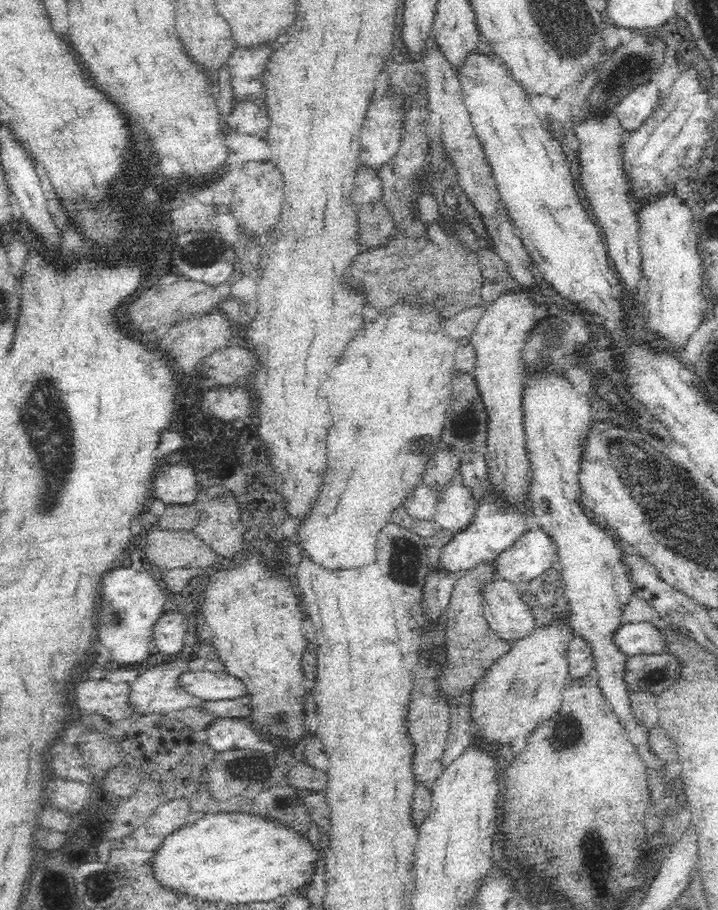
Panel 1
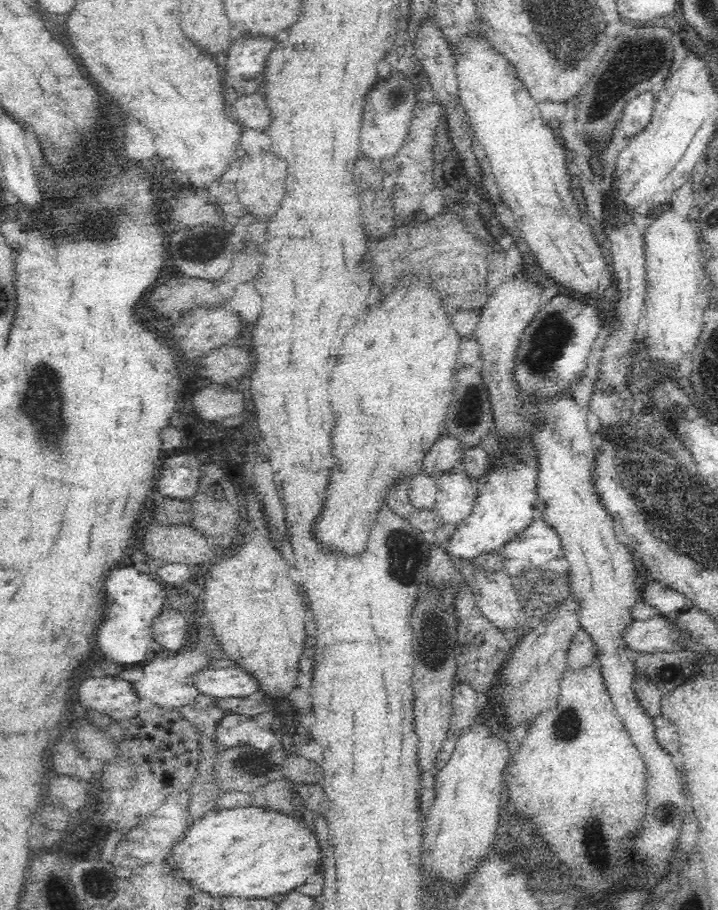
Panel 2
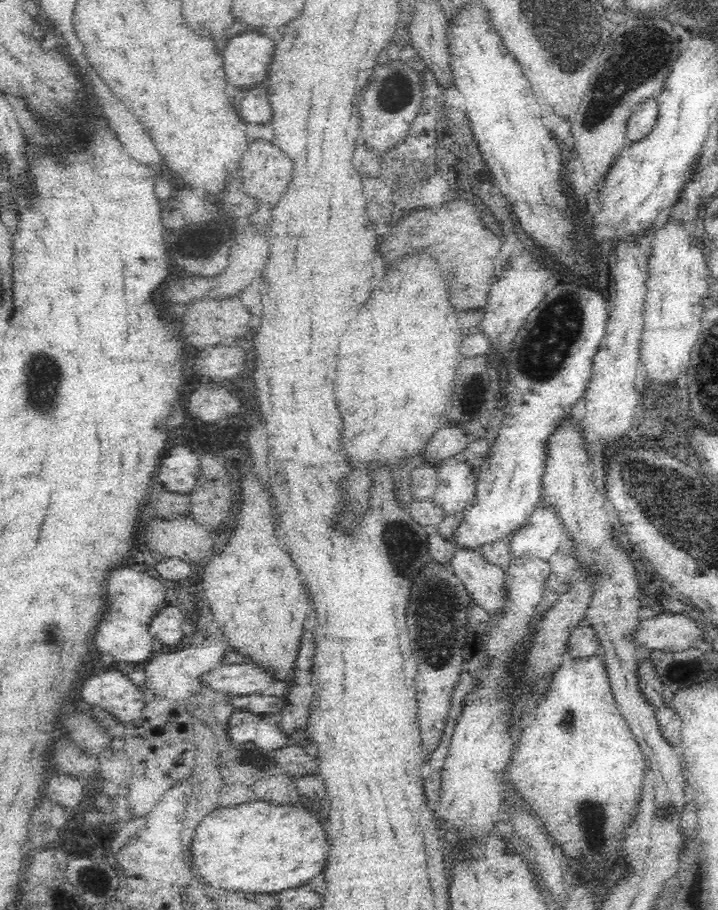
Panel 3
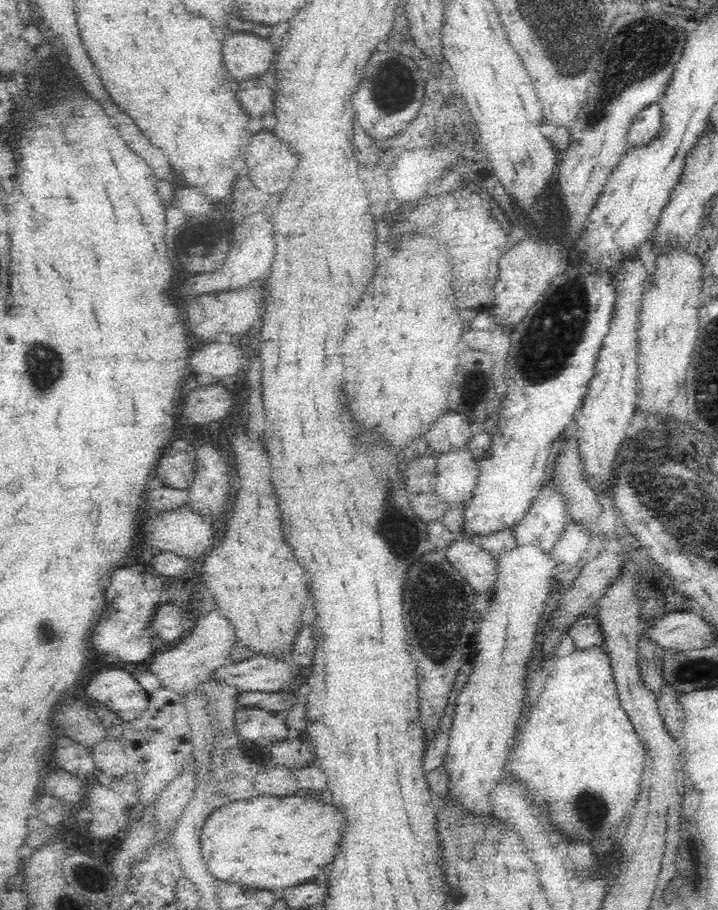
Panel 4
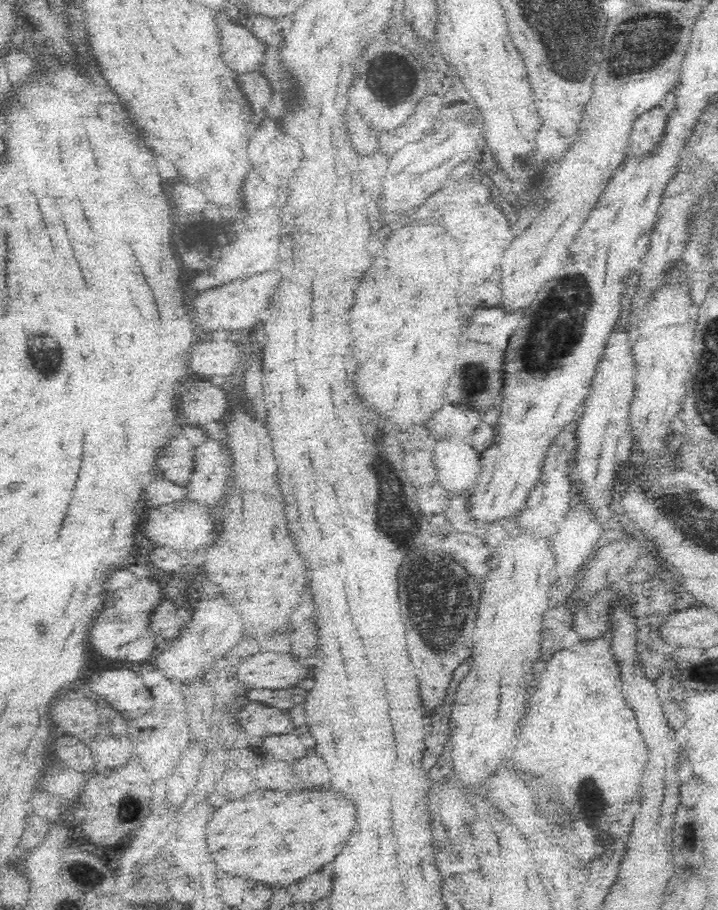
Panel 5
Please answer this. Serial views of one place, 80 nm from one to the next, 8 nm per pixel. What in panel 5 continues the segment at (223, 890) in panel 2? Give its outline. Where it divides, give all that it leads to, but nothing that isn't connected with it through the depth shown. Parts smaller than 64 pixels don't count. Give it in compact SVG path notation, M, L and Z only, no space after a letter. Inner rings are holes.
M253 786L240 798L226 801L221 807L215 806L214 810L209 818L210 822L207 822L206 836L216 868L232 876L244 876L256 880L258 884L272 886L274 890L302 882L310 874L322 874L320 870L336 860L336 856L344 850L344 844L348 844L348 838L352 834L352 824L350 820L346 820L346 806L342 806L338 798L330 798L330 794L326 792L320 794L320 790L274 792Z

